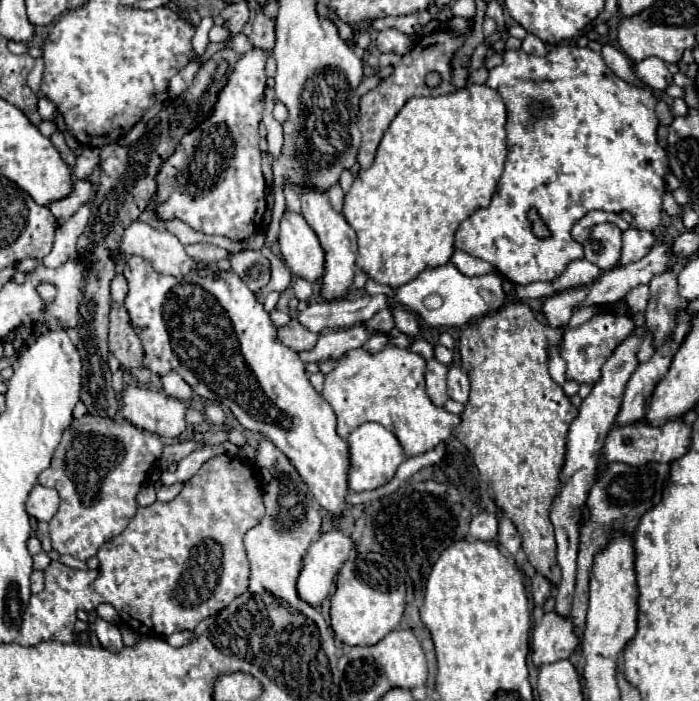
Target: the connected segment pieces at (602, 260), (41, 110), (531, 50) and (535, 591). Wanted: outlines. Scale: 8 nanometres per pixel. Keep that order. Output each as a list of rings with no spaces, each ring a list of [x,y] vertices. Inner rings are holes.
[[[598,224],[582,246],[588,262],[596,264],[600,270],[610,270],[618,264],[620,258],[622,230],[616,224]]]
[[[48,98],[38,100],[38,114],[42,116],[42,120],[50,120],[56,124],[56,112],[58,112],[58,108],[54,102],[50,102]]]
[[[528,34],[528,36],[522,40],[522,50],[524,50],[526,54],[534,54],[534,56],[548,54],[546,44],[544,44],[540,38],[536,38],[534,34]]]
[[[536,574],[532,578],[532,598],[534,598],[536,606],[542,606],[546,602],[546,598],[550,596],[550,590],[552,590],[552,586],[550,586],[550,582],[544,576]]]

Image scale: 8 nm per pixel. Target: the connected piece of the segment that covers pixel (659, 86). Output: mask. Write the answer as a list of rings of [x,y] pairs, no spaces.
[[[654,56],[644,58],[642,62],[634,62],[632,70],[652,90],[666,90],[666,86],[672,82],[672,74],[668,72],[666,64],[660,58],[654,58]]]

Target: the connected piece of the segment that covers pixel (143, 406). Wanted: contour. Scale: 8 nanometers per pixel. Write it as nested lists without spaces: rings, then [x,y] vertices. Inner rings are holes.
[[[128,386],[120,396],[122,416],[134,426],[154,432],[162,438],[178,438],[186,430],[186,406],[148,386]]]

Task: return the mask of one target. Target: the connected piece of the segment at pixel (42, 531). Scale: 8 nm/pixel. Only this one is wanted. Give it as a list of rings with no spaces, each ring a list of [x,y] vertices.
[[[38,522],[36,536],[38,536],[38,540],[42,542],[44,552],[50,552],[50,550],[52,550],[52,546],[50,546],[50,536],[48,536],[48,522]]]

